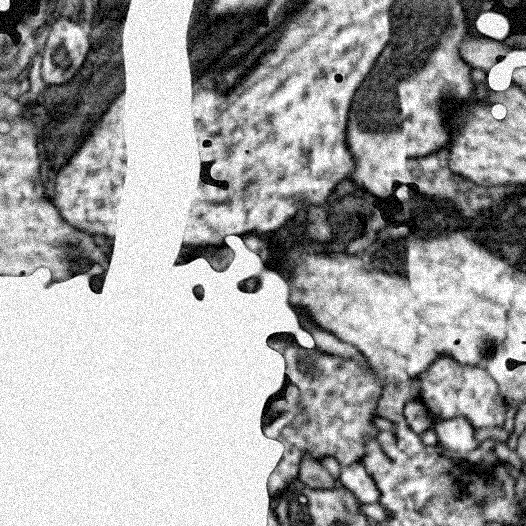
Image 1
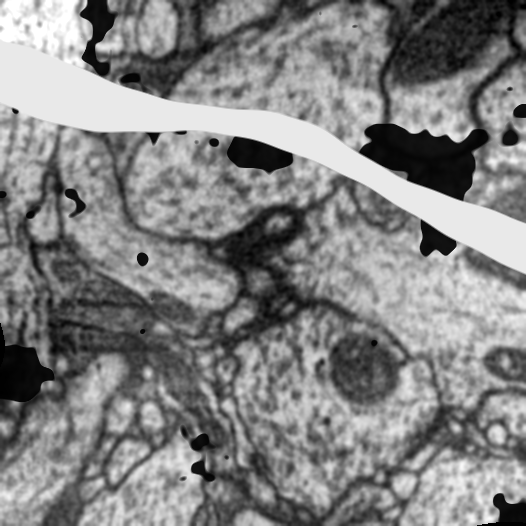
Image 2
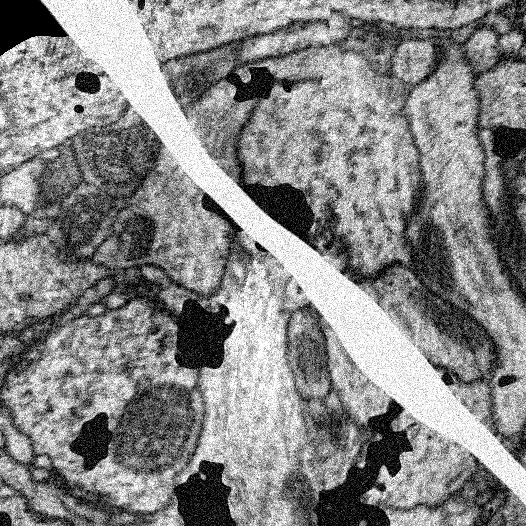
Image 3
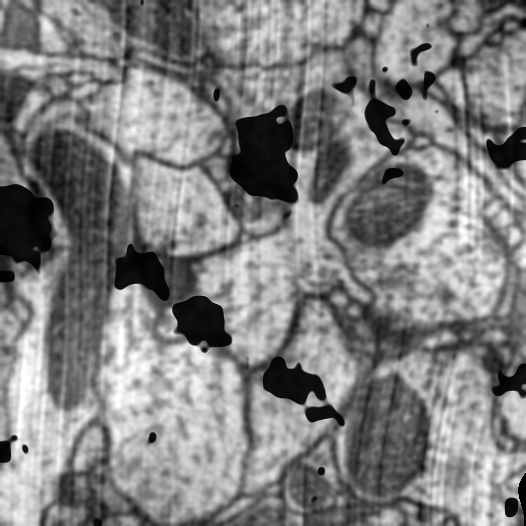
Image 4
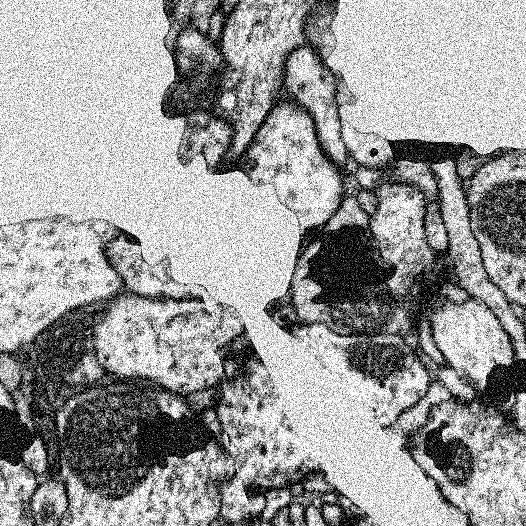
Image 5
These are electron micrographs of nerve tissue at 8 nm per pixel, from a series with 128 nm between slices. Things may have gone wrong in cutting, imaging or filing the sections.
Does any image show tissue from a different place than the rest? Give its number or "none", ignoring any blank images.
none

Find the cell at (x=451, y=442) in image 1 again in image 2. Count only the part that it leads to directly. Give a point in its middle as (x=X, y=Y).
(x=498, y=435)

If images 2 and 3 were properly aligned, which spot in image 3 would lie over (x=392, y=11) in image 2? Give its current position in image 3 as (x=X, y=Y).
(x=456, y=267)

